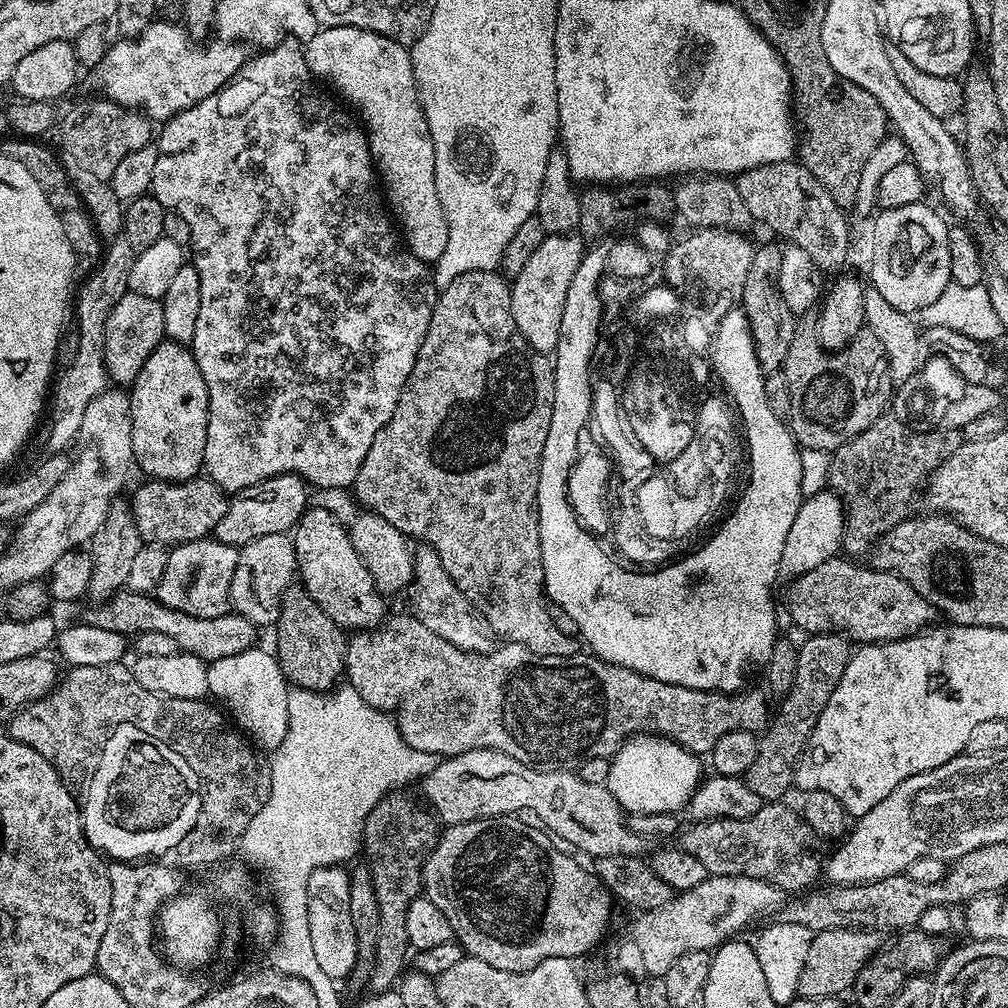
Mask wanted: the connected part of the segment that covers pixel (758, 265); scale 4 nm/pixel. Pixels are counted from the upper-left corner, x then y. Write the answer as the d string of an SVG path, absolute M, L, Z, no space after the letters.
M779 243L776 244L764 244L756 248L740 299L740 304L748 319L750 334L756 343L756 357L760 367L765 370L783 369L786 354L790 354L790 346L798 335L797 317L792 315L786 302L782 302L782 294L778 290L776 279L778 270L782 268L782 248Z

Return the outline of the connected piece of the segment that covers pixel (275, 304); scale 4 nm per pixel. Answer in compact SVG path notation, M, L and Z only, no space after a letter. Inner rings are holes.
M289 38L283 40L281 44L277 44L275 48L269 48L256 55L260 56L254 57L253 60L252 57L245 59L244 66L239 73L233 76L224 87L219 88L214 94L210 94L210 98L202 98L202 102L198 102L194 106L182 110L178 115L172 116L169 120L163 121L161 128L164 129L161 132L159 129L158 139L155 141L158 150L158 163L154 165L154 182L152 183L151 195L156 196L158 202L162 202L164 209L174 210L178 214L182 214L182 218L186 218L186 222L190 225L192 231L190 262L198 270L198 282L202 282L202 307L198 309L198 322L194 329L194 338L190 347L192 356L198 362L198 370L202 370L202 378L206 382L206 390L208 391L208 421L206 422L206 450L204 451L203 471L206 473L207 479L213 480L222 491L229 494L241 492L246 486L254 486L266 478L274 478L282 474L301 476L305 484L316 490L328 487L351 489L358 478L358 470L362 470L362 461L370 450L370 442L374 442L378 430L382 430L382 426L386 426L386 422L390 422L390 418L398 406L398 398L404 387L408 385L408 379L412 377L414 362L418 358L418 350L422 346L422 342L426 338L426 330L430 326L430 318L436 305L438 289L434 283L434 276L429 265L419 260L409 250L402 239L401 233L398 231L397 225L394 223L393 217L390 215L389 209L386 207L385 197L378 187L378 173L372 163L372 152L368 149L368 138L365 129L355 119L352 121L331 100L333 97L318 83L317 77L313 76L308 68L301 41Z

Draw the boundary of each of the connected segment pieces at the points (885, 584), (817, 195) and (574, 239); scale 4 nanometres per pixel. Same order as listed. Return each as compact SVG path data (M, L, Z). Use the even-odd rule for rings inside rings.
M840 554L830 557L814 570L797 576L788 586L788 616L804 634L833 631L861 645L884 644L888 640L905 640L907 636L915 636L929 626L935 625L938 620L936 607L926 602L926 598L922 598L922 594L918 594L918 590L914 590L914 586L910 586L908 580L898 578L889 572L879 572L871 566L863 568L860 562Z
M795 159L759 164L756 168L739 173L735 182L738 194L742 194L742 202L746 202L746 210L750 210L757 225L765 224L770 231L781 236L781 241L806 250L821 273L843 266L848 256L845 209L834 202L826 186L822 186L822 182L818 182L818 178L814 178L814 174L810 174L803 164Z
M579 231L554 232L545 235L541 245L527 259L526 266L522 267L522 272L511 281L510 310L514 314L514 322L522 338L526 338L526 342L534 350L545 354L555 353L558 338L562 334L562 310L566 310L566 290L570 290L570 282L576 280L585 251L586 241Z

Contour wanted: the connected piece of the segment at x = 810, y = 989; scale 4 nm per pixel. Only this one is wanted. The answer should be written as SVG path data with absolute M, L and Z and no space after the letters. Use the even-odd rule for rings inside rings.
M835 928L815 933L806 954L806 966L802 966L802 975L798 977L798 990L806 998L839 997L840 992L847 993L862 966L872 955L880 951L881 933L862 928Z

